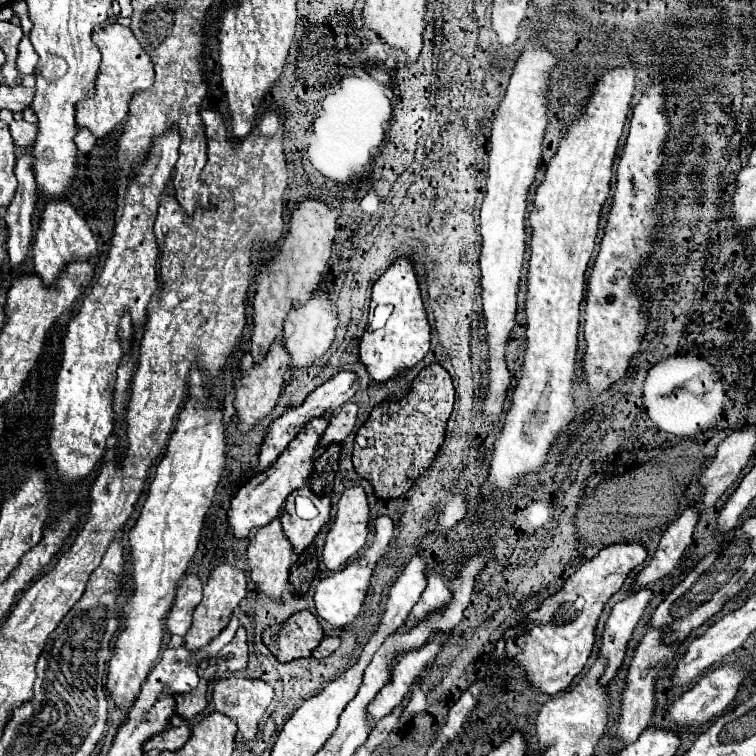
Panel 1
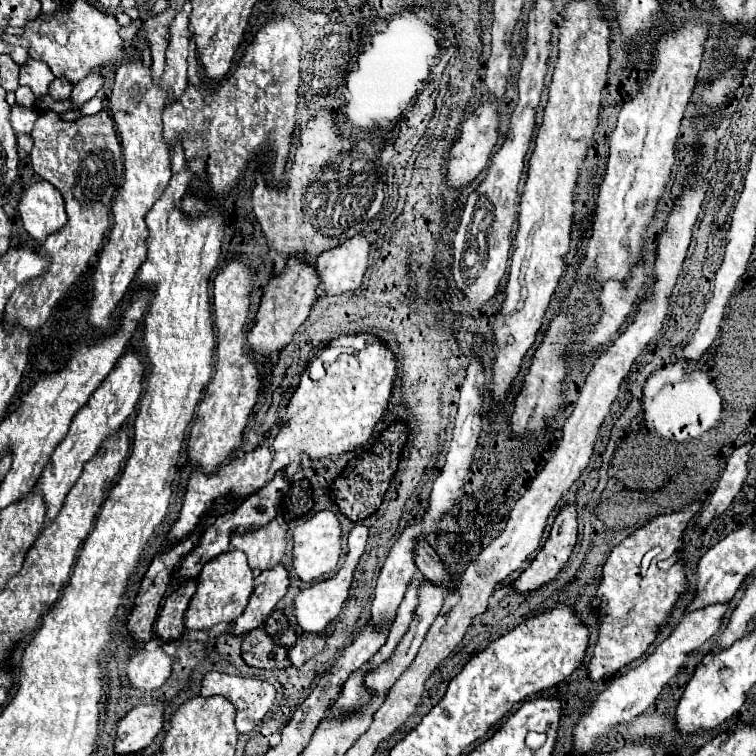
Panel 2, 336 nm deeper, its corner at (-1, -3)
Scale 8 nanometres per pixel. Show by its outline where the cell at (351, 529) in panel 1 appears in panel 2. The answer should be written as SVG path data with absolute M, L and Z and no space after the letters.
M320 511L306 523L298 525L294 529L294 549L292 549L292 567L296 575L304 583L318 581L318 577L324 577L332 573L338 565L342 547L340 547L340 523L332 511Z

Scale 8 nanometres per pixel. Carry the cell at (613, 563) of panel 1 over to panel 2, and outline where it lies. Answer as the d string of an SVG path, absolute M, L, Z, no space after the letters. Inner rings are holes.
M694 503L682 507L680 511L656 515L612 549L604 565L604 579L592 601L596 607L600 607L602 613L600 639L594 657L590 659L588 665L592 679L602 679L604 675L612 675L618 669L626 667L628 663L640 659L654 643L660 629L668 623L676 603L688 589L688 581L682 561L676 561L668 571L660 571L656 563L676 557L676 553L682 549L682 535L688 527L688 521L694 517L694 513L698 513L698 509L700 505ZM656 547L660 549L660 553L652 559L650 567L642 567L644 555Z

